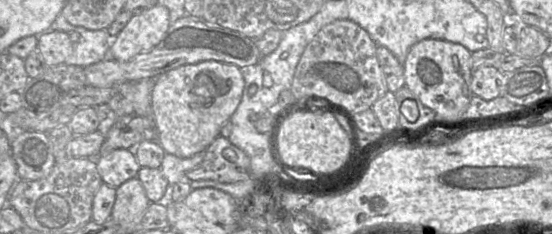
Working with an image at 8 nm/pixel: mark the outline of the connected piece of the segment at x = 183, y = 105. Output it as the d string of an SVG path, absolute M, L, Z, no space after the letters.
M217 61L182 65L159 75L151 95L151 118L157 128L157 142L165 153L180 158L205 151L236 111L243 89L241 69Z

